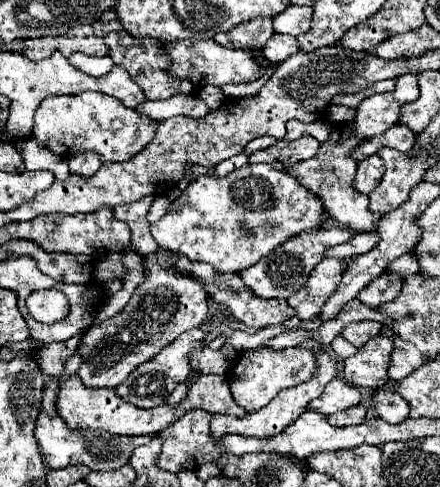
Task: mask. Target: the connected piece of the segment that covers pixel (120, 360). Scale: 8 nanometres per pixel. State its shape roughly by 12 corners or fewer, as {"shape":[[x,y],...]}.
{"shape":[[149,255],[125,309],[81,337],[89,389],[209,319],[203,285]]}

